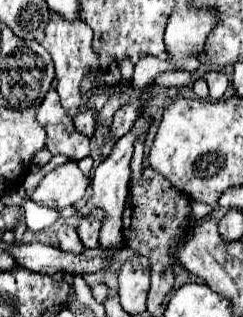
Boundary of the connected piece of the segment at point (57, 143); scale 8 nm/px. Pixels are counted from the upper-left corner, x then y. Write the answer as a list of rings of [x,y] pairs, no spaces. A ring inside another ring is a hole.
[[[50,89],[38,107],[36,113],[38,123],[46,131],[46,149],[52,155],[68,155],[72,161],[78,161],[86,155],[90,155],[90,139],[80,135],[72,123],[72,119],[66,115],[60,97],[54,89]]]

